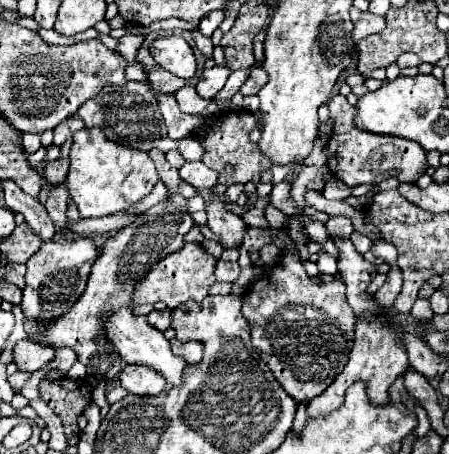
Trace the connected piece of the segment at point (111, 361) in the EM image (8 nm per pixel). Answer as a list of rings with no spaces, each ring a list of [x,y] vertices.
[[[178,193],[168,195],[168,199],[154,205],[152,209],[142,213],[134,223],[106,239],[100,257],[92,265],[86,291],[64,317],[56,319],[52,325],[36,325],[34,321],[24,319],[24,329],[28,337],[48,341],[54,347],[70,347],[72,351],[76,351],[78,361],[88,367],[90,377],[98,377],[104,381],[118,377],[118,373],[122,371],[122,359],[116,353],[114,345],[106,341],[102,327],[104,319],[100,315],[116,305],[130,305],[134,285],[148,273],[152,265],[156,265],[156,261],[184,247],[184,235],[192,229],[192,225],[194,219],[188,213],[188,201]]]

